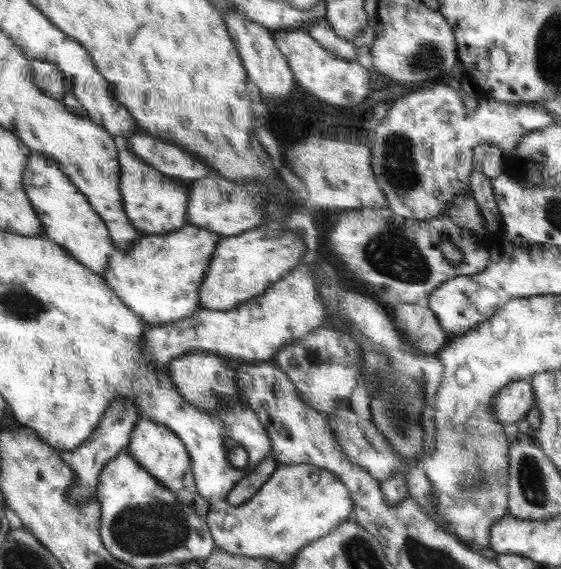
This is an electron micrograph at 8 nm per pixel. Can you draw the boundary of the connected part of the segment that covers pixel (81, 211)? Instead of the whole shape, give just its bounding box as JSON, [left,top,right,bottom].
[23,151,115,274]

